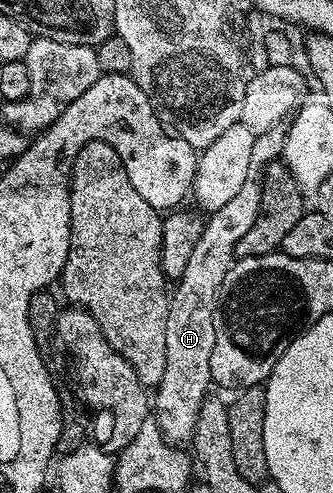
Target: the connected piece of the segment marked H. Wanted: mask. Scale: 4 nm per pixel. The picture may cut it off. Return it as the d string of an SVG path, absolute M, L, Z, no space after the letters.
M275 124L256 135L249 157L249 178L245 178L241 191L227 205L206 217L201 238L197 238L197 246L189 254L189 266L185 266L185 274L176 283L179 285L176 288L174 285L170 293L169 322L165 322L165 374L161 374L161 382L153 392L153 418L172 446L183 446L190 441L197 426L197 414L209 395L207 387L212 387L209 358L213 358L215 307L221 282L225 282L225 274L229 274L237 259L237 242L245 238L257 218L263 189L261 174L282 157L286 136L283 124Z

